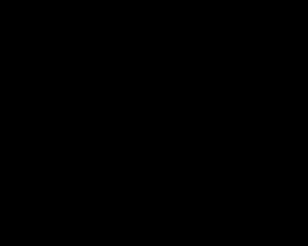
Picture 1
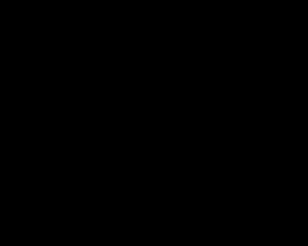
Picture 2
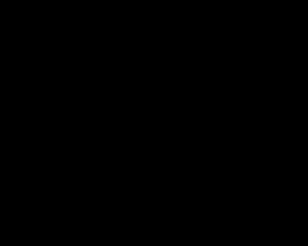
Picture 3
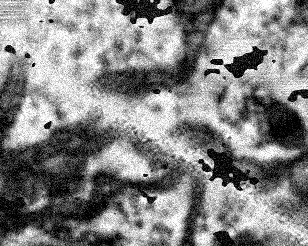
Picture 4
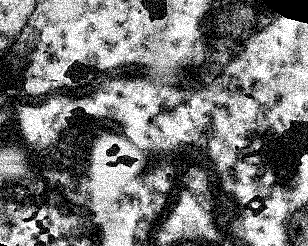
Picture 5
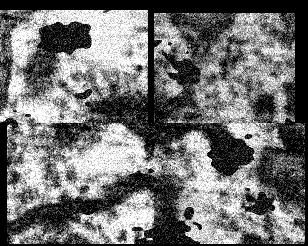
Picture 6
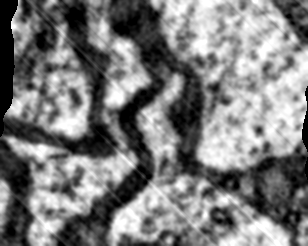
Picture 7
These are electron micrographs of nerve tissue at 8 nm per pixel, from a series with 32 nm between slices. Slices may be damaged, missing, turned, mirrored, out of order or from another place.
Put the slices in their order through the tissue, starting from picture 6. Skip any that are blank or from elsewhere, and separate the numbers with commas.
6, 7, 4, 5

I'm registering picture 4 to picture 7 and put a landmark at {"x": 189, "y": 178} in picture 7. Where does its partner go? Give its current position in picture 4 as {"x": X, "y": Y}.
{"x": 198, "y": 78}

